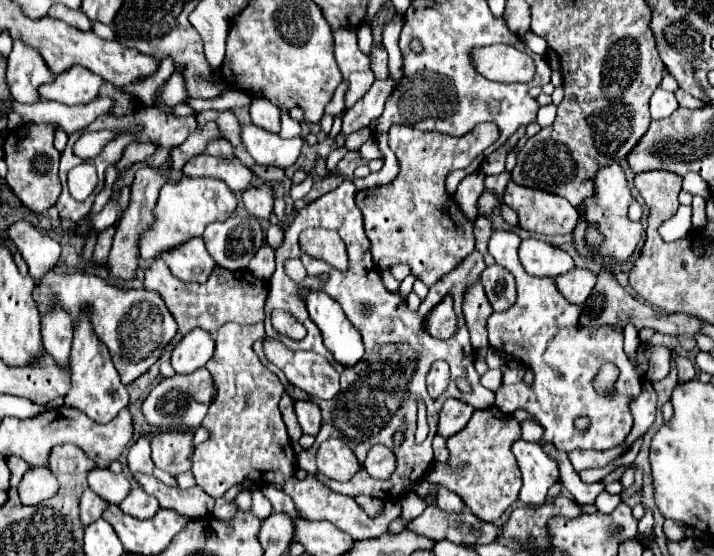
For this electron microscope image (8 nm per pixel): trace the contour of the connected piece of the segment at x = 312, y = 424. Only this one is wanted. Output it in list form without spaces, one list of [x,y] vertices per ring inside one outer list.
[[[296,401],[294,409],[296,409],[298,423],[302,425],[302,431],[316,435],[320,431],[320,421],[322,421],[320,407],[316,403],[310,403],[310,401]]]

